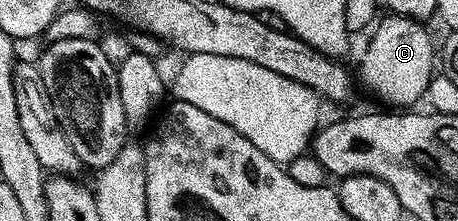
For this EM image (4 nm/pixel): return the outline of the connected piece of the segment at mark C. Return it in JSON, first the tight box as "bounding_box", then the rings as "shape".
{"bounding_box":[359,16,435,107],"shape":[[[382,16],[372,30],[373,38],[361,57],[359,81],[381,101],[394,101],[397,107],[413,107],[421,96],[428,94],[429,83],[435,76],[435,45],[433,49],[433,41],[422,22],[412,17],[388,16]]]}

